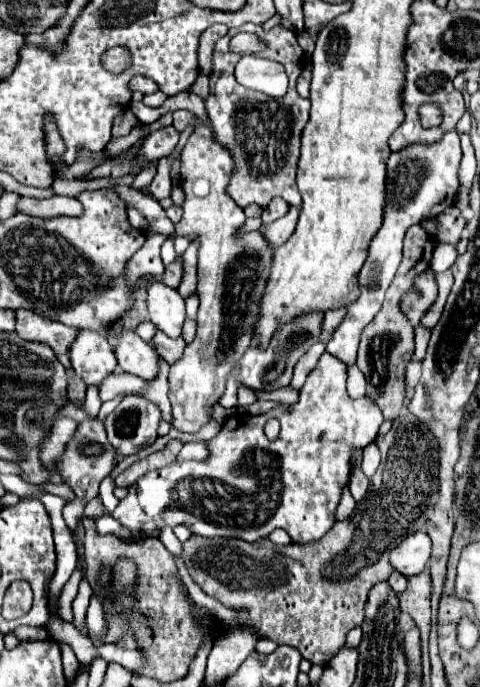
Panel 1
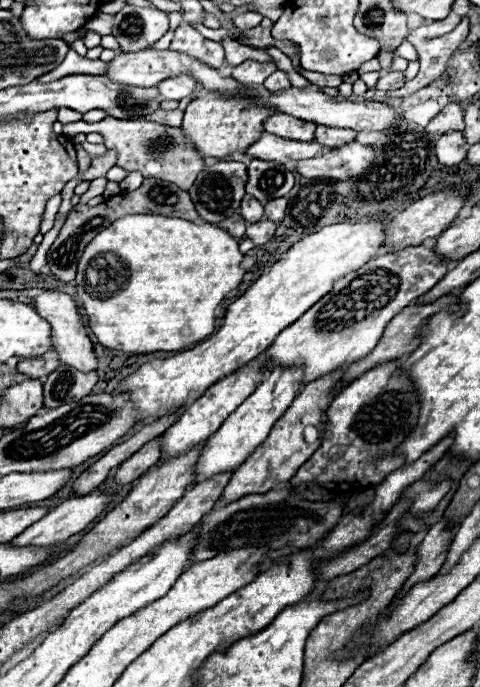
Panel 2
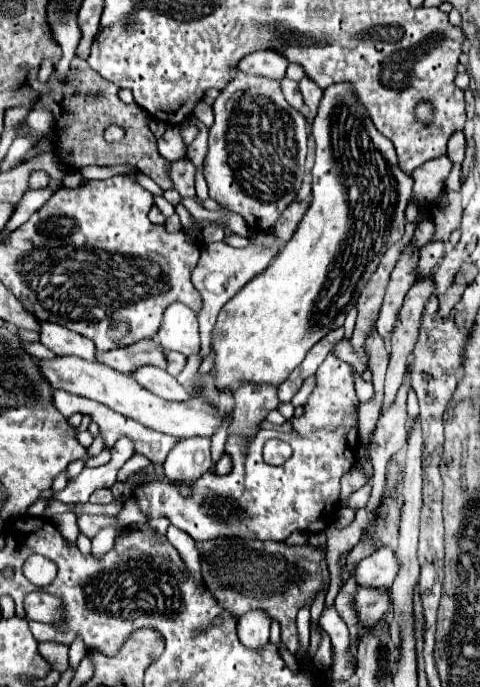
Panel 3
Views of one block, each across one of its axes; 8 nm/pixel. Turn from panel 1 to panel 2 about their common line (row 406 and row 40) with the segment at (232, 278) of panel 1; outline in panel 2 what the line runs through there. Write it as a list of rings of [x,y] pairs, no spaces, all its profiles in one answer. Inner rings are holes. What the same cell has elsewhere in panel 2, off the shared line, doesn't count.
[[[182,22],[176,28],[170,48],[176,52],[184,52],[184,54],[188,54],[188,56],[212,66],[212,68],[220,68],[224,62],[224,48],[218,42],[204,38],[198,30],[194,30],[186,22]]]

